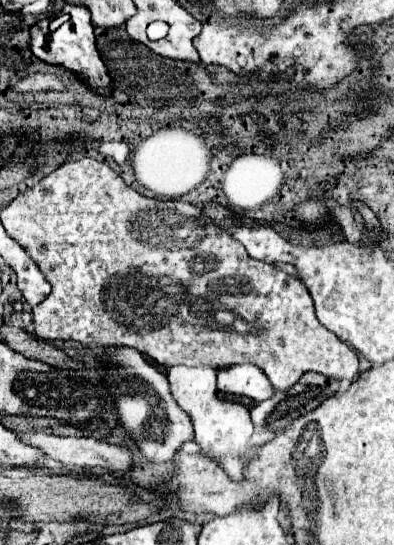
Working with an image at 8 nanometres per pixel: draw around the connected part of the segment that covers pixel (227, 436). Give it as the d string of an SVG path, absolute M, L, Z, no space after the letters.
M173 366L167 370L167 378L169 378L173 398L181 408L185 408L185 412L193 422L197 444L203 448L205 454L217 456L221 466L233 480L241 480L243 468L255 452L251 444L253 422L249 418L249 410L243 404L227 402L217 396L217 386L215 386L217 370L211 366L197 366L197 368Z

